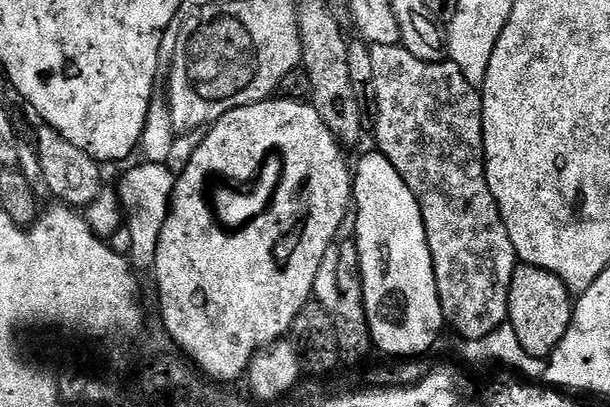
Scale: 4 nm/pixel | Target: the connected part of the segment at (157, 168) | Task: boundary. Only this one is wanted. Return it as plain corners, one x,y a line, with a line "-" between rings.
145,160
144,165
136,165
120,181
119,202
126,214
126,231
132,236
131,262
137,270
155,270
156,252
162,229
172,210
172,194
176,192
177,174
171,173
167,164

